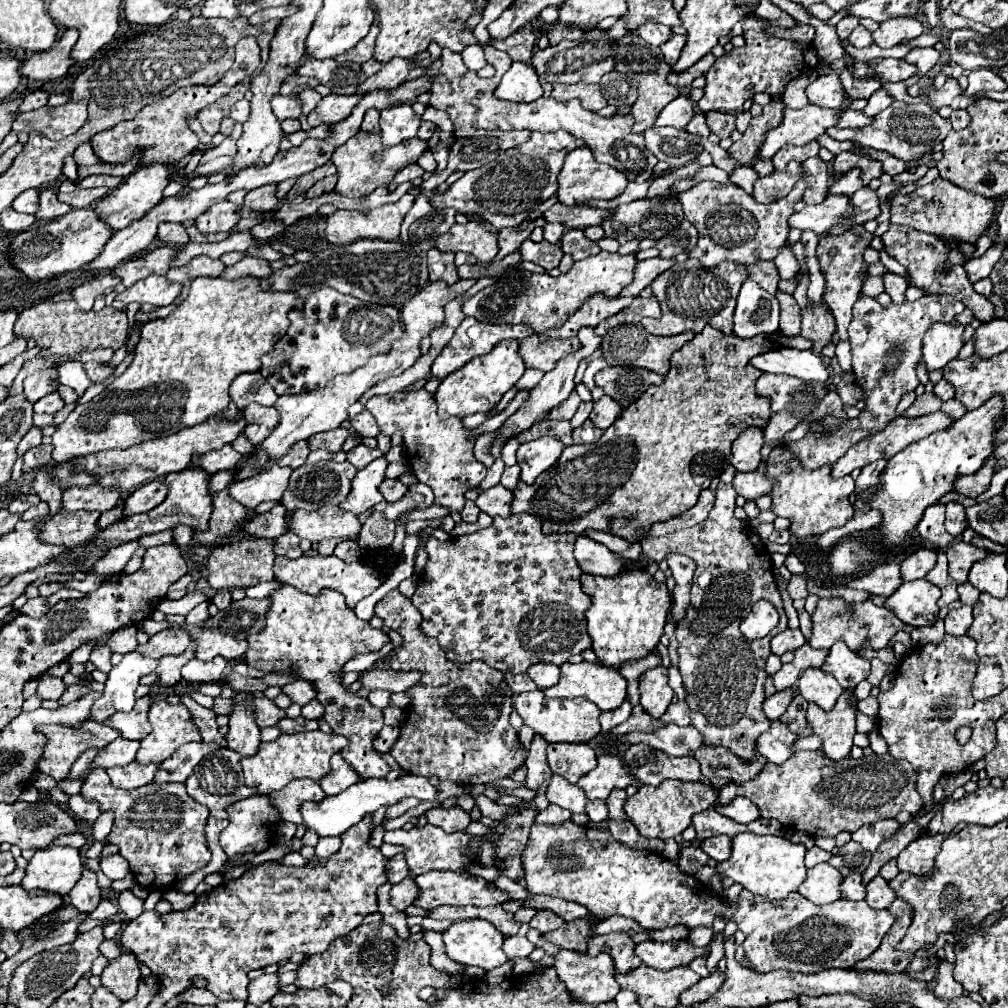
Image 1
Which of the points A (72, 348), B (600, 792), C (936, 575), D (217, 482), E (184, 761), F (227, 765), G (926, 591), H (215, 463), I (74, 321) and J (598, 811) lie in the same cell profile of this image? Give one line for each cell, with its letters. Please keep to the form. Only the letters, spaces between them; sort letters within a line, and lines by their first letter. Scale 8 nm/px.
A I
B
C
D
E
F
G
H
J

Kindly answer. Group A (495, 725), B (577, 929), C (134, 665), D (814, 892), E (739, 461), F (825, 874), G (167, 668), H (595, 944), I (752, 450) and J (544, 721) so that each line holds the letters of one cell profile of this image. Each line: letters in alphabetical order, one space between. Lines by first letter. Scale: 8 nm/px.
A
B
C
D F
E I
G
H
J

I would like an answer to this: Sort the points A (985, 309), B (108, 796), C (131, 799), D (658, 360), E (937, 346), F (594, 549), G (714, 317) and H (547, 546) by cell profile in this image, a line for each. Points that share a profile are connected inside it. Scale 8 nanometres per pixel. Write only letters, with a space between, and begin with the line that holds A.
A
B C
D
E
F
G
H

